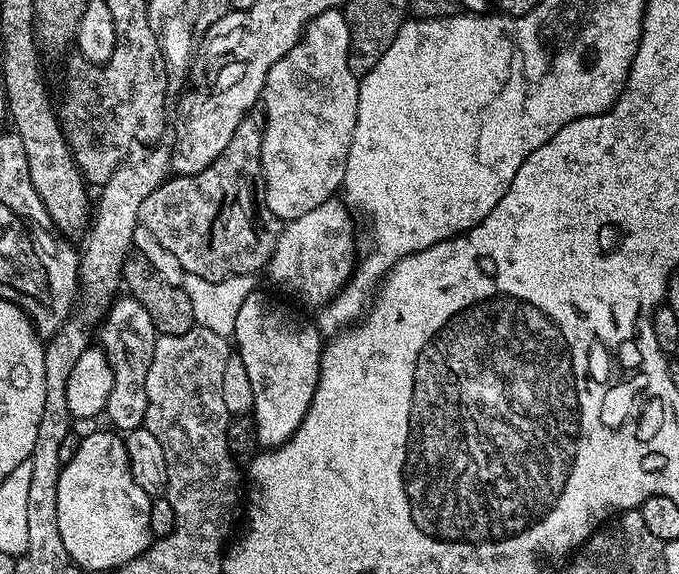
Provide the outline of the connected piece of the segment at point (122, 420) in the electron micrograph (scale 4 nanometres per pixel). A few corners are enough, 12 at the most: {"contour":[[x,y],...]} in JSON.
{"contour":[[124,294],[98,344],[112,367],[104,412],[117,433],[144,427],[157,330]]}

